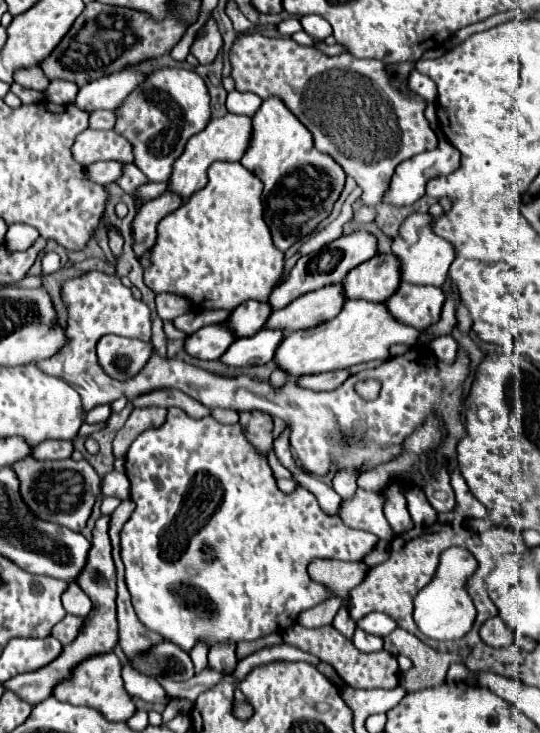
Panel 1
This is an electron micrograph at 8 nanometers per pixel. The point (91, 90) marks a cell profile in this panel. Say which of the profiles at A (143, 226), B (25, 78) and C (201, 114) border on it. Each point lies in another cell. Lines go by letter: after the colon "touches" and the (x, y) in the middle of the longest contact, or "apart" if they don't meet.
A: apart
B: apart
C: touches (131, 91)

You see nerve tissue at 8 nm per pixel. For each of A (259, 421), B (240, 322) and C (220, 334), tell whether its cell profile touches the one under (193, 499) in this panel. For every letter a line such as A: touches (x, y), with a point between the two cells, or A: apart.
A: touches (249, 442)
B: apart
C: apart

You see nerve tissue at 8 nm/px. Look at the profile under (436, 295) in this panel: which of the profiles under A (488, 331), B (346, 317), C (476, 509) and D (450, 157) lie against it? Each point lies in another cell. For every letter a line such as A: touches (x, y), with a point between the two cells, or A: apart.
A: apart
B: touches (400, 320)
C: apart
D: apart

